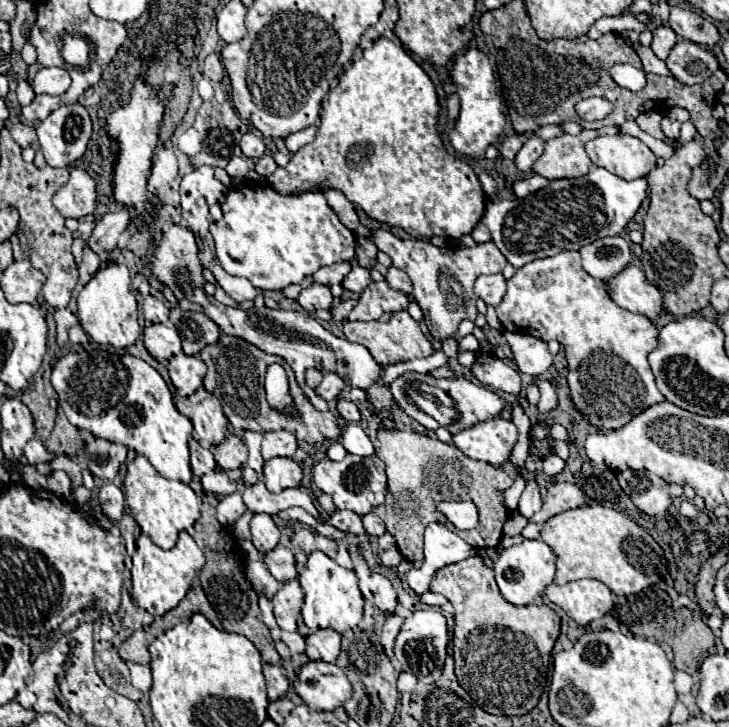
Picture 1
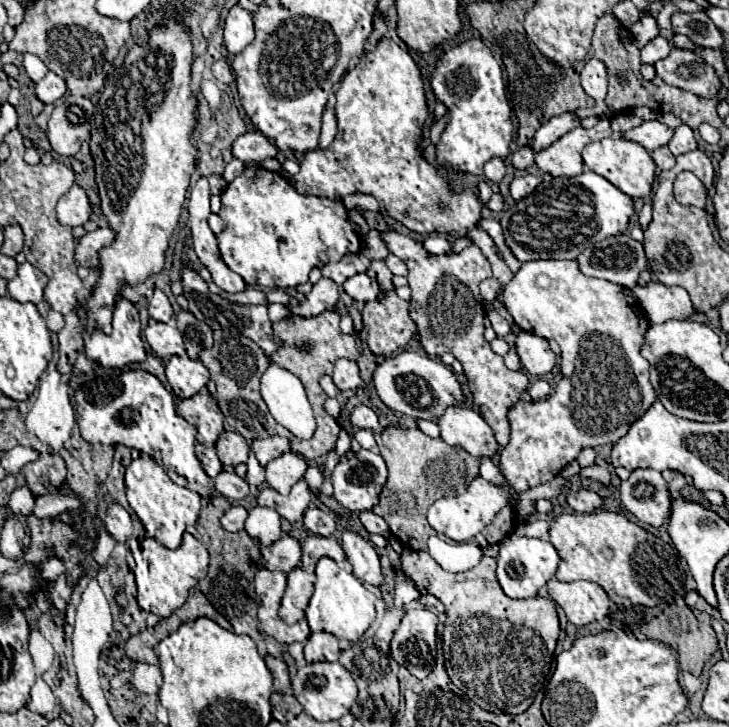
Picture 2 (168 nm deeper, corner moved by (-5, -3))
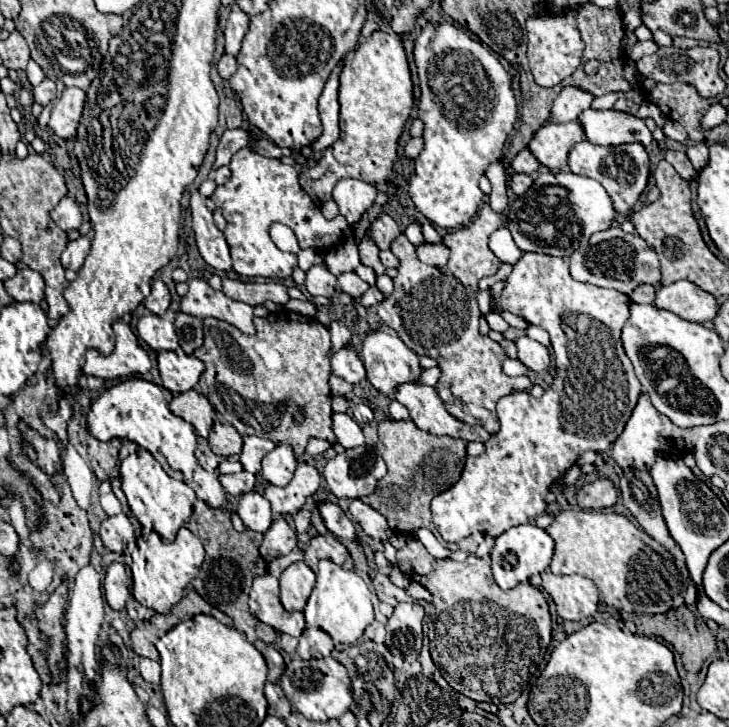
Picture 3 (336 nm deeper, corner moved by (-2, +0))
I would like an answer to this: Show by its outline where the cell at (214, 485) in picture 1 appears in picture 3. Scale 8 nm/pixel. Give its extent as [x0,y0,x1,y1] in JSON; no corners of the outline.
[219,471,255,497]

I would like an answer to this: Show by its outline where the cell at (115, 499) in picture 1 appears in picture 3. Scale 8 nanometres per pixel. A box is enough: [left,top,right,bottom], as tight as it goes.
[99,513,133,551]

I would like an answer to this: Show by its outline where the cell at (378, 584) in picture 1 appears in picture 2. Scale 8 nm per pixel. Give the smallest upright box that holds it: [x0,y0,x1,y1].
[342,530,384,586]

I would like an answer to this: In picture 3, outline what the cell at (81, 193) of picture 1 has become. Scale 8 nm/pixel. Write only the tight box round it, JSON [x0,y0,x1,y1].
[51,197,81,231]

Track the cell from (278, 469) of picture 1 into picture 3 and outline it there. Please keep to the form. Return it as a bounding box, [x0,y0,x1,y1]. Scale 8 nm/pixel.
[261,445,297,487]

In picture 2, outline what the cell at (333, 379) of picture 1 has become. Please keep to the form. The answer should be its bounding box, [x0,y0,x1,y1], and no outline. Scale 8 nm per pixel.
[332,360,360,390]

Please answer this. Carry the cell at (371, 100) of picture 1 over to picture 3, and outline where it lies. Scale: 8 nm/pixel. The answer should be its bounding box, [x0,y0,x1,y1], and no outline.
[299,31,413,205]

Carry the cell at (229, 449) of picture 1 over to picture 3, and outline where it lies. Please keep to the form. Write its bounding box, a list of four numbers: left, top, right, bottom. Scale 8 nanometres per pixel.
[209,421,243,457]

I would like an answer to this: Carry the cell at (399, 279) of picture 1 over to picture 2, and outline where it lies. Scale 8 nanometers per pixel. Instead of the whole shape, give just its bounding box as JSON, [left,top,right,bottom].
[386,254,408,276]

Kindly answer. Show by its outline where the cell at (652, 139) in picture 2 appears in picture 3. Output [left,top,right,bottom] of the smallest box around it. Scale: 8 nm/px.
[579,109,653,147]

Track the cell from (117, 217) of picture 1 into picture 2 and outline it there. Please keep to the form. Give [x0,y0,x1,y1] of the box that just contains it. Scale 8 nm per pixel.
[74,226,114,268]

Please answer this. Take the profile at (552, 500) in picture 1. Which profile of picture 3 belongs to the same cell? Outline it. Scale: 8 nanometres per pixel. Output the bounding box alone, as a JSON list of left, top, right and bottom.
[575,479,617,509]

